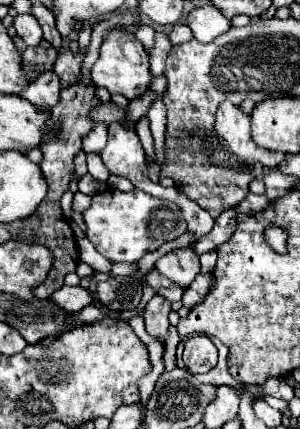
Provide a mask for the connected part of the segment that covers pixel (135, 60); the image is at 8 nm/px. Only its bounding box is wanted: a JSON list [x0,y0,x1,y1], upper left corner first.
[92,28,150,100]

